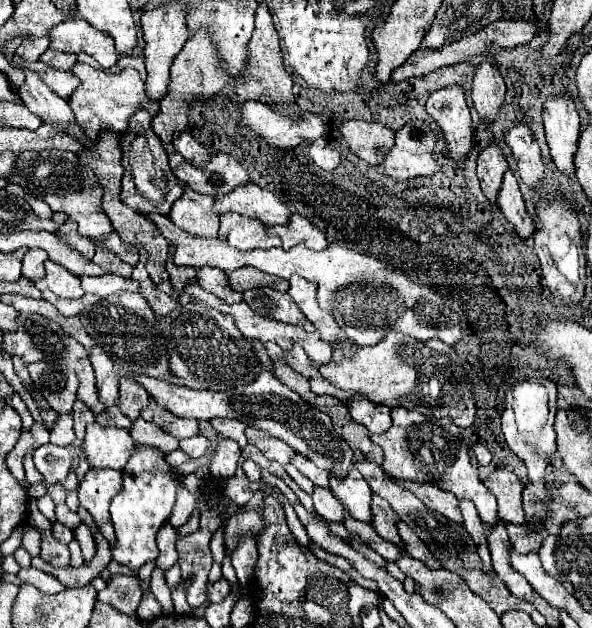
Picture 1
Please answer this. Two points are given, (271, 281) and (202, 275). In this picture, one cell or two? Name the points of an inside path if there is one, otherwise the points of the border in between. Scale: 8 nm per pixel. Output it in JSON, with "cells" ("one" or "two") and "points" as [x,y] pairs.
{"cells":"two","points":[[227,273],[229,286],[231,286],[231,288],[235,290],[235,292],[243,293]]}

